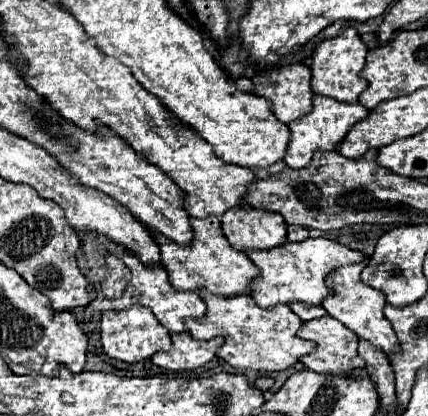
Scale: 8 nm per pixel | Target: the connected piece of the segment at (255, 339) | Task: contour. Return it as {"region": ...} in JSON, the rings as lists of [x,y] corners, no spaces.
{"region":[[[203,293],[201,299],[205,301],[207,311],[203,319],[187,321],[187,331],[195,339],[211,339],[215,335],[221,335],[225,343],[221,345],[217,357],[225,359],[235,369],[257,369],[269,373],[283,371],[293,367],[299,357],[315,349],[311,341],[297,337],[303,321],[287,305],[261,309],[253,297],[245,293],[239,293],[239,297],[211,297],[211,293]]]}

